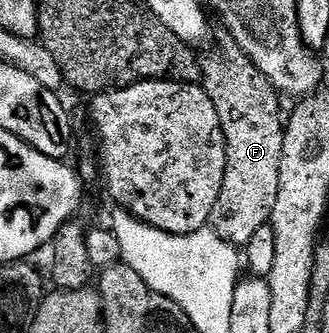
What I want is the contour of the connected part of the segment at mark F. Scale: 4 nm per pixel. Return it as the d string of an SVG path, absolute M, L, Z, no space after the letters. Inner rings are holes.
M222 47L207 59L203 58L201 65L200 86L206 90L208 97L212 97L212 105L216 105L216 117L220 117L220 129L226 142L224 185L220 185L220 197L216 201L216 209L212 209L209 226L225 243L242 249L261 226L269 224L272 209L276 209L276 193L280 193L280 161L284 149L284 119L278 116L280 95L239 47Z

